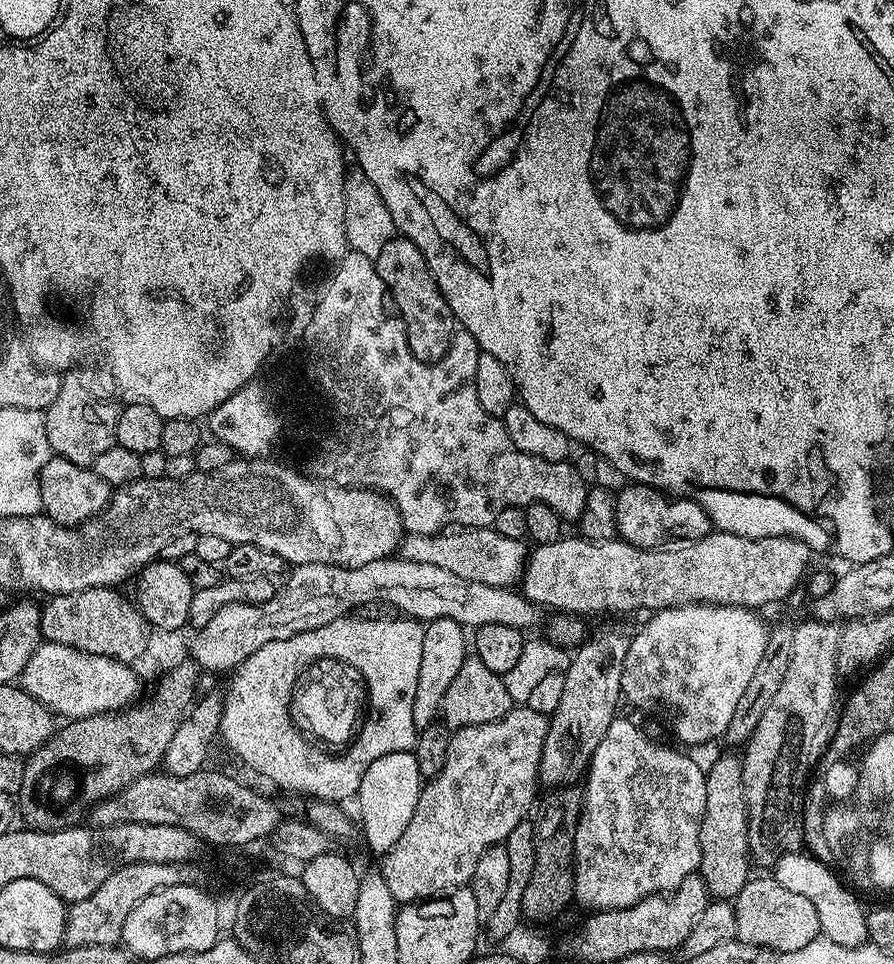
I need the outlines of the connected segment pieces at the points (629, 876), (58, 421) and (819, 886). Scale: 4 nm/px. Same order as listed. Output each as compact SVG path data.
M617 718L610 722L606 734L602 734L602 742L598 742L598 750L594 750L592 761L588 763L586 779L582 784L584 805L580 807L578 826L574 834L574 896L577 901L588 907L588 910L603 910L606 908L625 908L634 906L647 896L673 892L682 882L682 878L693 875L700 866L700 827L706 810L706 772L699 768L690 757L679 747L667 748L664 744L656 744L643 727L631 724L628 720Z
M69 370L60 381L58 398L54 398L54 402L50 402L43 413L46 438L53 453L75 464L92 466L100 455L106 454L106 450L117 444L116 427L120 413L113 401L96 397L91 387L83 382L85 383L80 372Z
M803 851L791 852L776 861L774 875L782 886L786 886L786 890L794 890L794 894L806 894L806 898L810 898L814 911L818 913L820 931L823 936L830 938L830 942L851 948L869 943L868 912L860 905L861 897L822 861Z

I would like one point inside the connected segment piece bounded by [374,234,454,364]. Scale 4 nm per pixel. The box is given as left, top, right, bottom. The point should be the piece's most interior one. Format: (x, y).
(428, 320)

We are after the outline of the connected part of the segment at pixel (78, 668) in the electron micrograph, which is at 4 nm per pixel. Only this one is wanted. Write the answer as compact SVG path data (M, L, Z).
M41 642L34 654L30 654L30 662L26 662L24 671L18 677L18 684L57 717L80 720L83 716L119 712L137 703L141 695L140 680L130 665L111 656L99 656L61 644Z

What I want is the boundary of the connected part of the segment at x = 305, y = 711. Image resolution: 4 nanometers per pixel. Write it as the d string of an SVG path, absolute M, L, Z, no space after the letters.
M325 658L313 660L312 665L304 669L300 679L296 681L296 686L292 689L290 715L301 732L315 738L321 745L344 746L353 739L357 731L365 704L366 685L358 669L341 660Z

